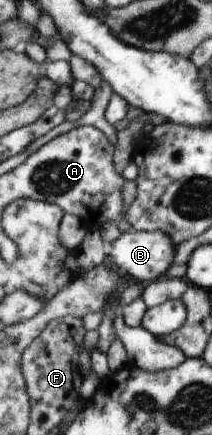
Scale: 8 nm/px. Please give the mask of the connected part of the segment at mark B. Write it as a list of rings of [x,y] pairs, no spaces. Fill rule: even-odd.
[[[128,230],[109,244],[105,244],[105,251],[111,264],[121,273],[133,276],[139,284],[148,284],[154,280],[165,278],[174,262],[177,246],[165,232]]]

